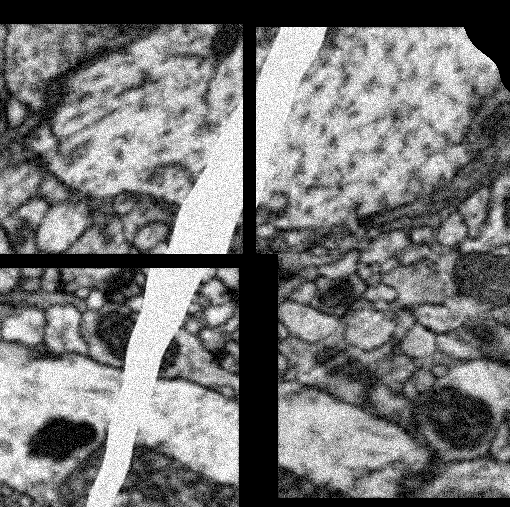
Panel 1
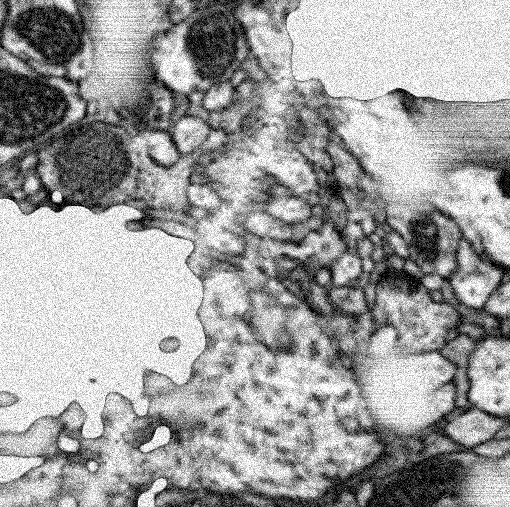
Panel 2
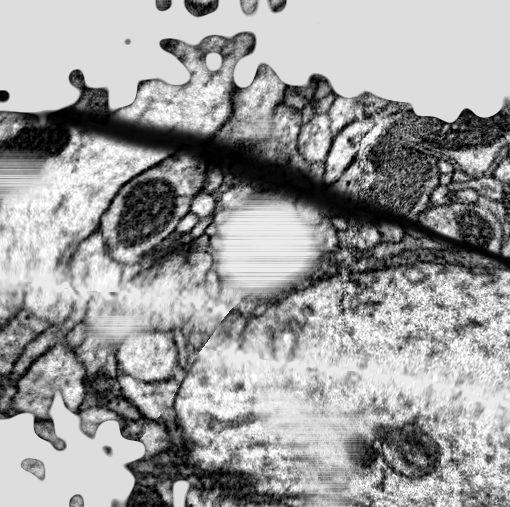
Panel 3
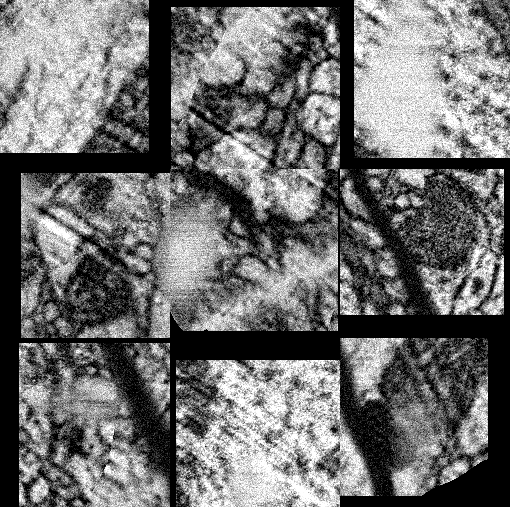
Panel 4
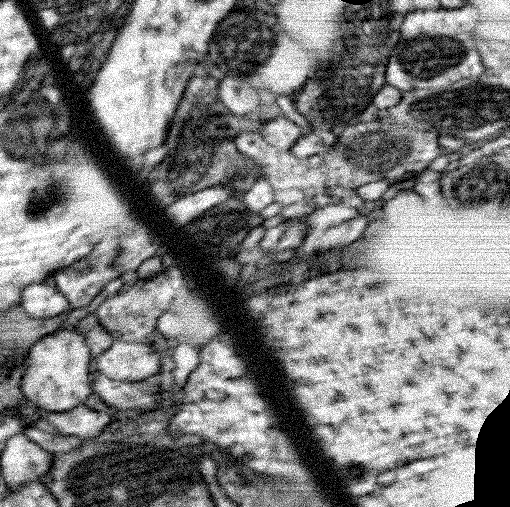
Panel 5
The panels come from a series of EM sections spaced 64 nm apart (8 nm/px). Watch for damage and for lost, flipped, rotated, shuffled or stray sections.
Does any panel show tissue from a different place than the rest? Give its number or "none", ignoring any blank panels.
none

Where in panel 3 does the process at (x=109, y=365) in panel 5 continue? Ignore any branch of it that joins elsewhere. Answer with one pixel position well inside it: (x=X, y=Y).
(x=150, y=357)

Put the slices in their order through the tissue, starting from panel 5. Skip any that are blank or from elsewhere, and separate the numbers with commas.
5, 2, 1, 3, 4

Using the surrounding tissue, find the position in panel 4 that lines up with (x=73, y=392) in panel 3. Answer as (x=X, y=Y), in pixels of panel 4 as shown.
(x=223, y=144)

